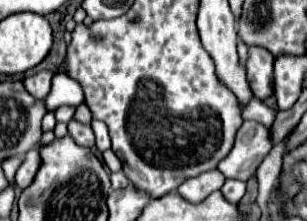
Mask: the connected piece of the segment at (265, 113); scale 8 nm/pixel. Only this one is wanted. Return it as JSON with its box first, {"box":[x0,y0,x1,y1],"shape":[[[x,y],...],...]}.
{"box":[244,98,276,128],"shape":[[[254,98],[254,100],[246,106],[246,110],[244,110],[244,118],[256,120],[256,122],[260,122],[260,124],[264,124],[264,126],[270,128],[272,122],[274,122],[274,118],[276,118],[276,110],[268,108],[262,100]]]}

